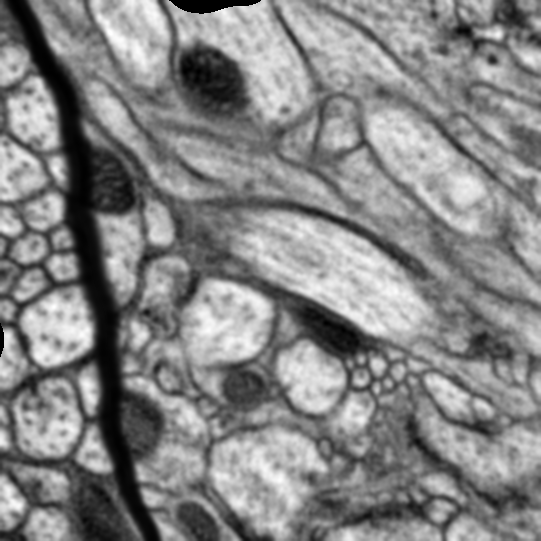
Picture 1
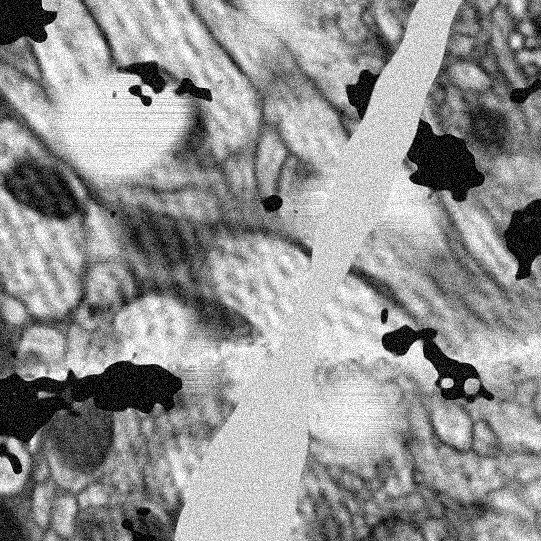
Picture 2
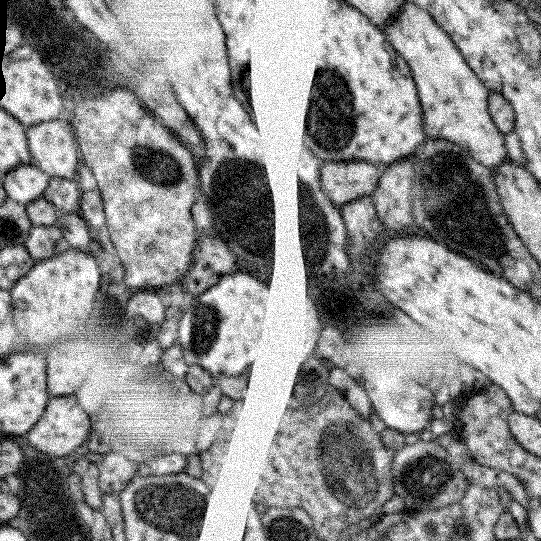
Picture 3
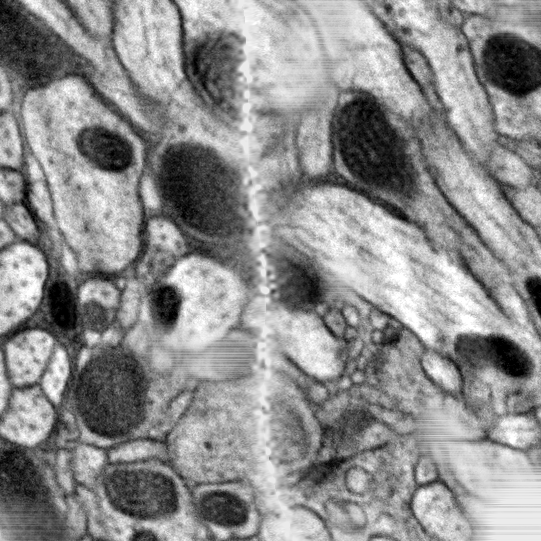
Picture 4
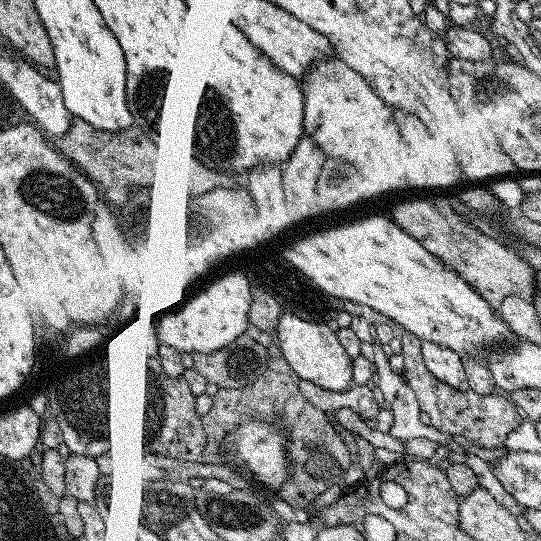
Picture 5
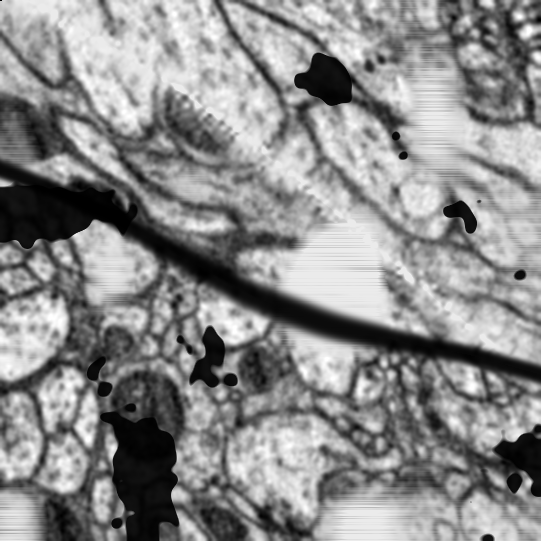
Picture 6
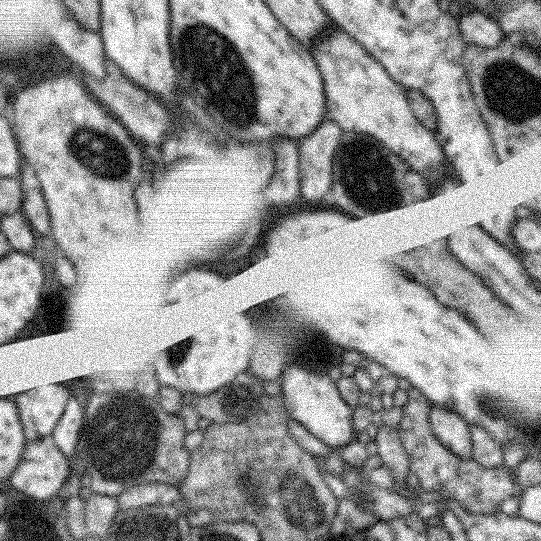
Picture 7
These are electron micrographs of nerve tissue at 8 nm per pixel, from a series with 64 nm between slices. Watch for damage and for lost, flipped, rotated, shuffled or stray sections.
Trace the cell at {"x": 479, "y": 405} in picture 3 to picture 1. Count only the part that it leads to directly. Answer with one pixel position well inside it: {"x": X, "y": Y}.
{"x": 497, "y": 464}

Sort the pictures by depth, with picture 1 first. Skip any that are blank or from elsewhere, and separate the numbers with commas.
1, 6, 2, 5, 7, 4, 3

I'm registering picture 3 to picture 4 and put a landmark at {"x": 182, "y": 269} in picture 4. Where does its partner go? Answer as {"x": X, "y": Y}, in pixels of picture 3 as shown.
{"x": 228, "y": 288}

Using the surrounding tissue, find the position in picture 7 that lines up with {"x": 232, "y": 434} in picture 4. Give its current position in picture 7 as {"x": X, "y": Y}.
{"x": 238, "y": 476}

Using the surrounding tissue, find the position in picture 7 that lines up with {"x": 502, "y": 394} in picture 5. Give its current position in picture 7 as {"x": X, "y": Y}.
{"x": 503, "y": 463}

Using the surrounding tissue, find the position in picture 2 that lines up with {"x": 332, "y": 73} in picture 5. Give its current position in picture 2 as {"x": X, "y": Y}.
{"x": 281, "y": 73}

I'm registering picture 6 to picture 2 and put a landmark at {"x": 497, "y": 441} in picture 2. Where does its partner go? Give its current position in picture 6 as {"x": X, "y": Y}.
{"x": 514, "y": 389}

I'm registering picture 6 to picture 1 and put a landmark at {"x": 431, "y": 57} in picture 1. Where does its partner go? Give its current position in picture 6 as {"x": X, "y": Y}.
{"x": 381, "y": 66}

